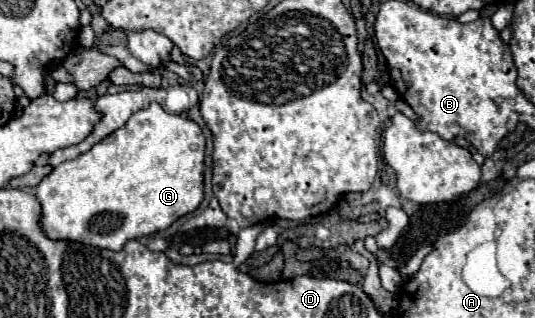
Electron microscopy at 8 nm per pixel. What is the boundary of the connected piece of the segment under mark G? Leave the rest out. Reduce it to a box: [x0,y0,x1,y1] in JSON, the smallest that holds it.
[35,103,205,251]

